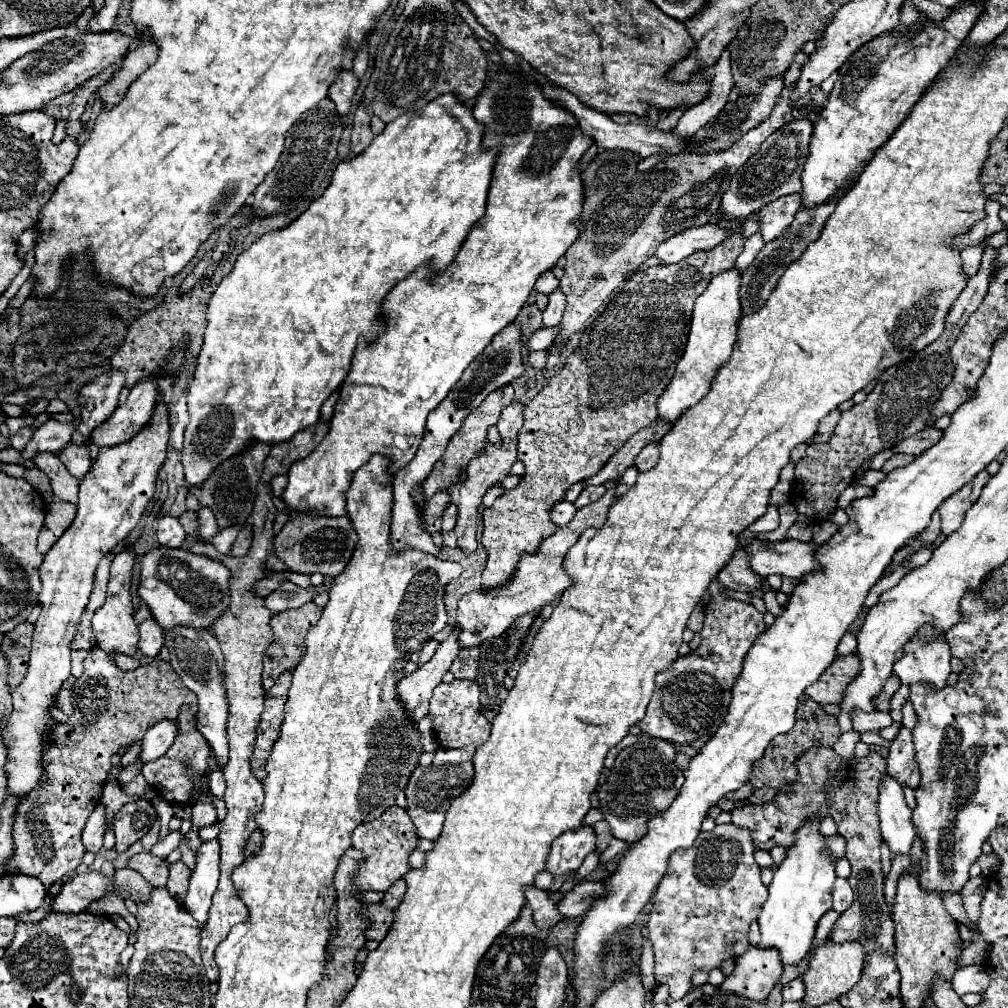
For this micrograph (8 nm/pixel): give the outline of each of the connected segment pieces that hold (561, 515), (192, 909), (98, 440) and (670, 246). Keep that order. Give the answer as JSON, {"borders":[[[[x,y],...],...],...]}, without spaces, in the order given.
{"borders":[[[[561,501],[561,503],[557,503],[555,507],[553,507],[553,511],[551,511],[551,517],[553,517],[553,523],[555,525],[567,525],[571,519],[573,519],[573,513],[575,513],[577,509],[575,509],[575,505],[573,503],[569,503],[569,501]]],[[[219,841],[203,843],[197,851],[197,867],[189,879],[189,893],[183,905],[201,925],[207,921],[211,897],[219,881],[219,851]]],[[[141,379],[131,389],[129,397],[121,405],[117,405],[113,415],[105,419],[105,425],[93,429],[93,437],[89,437],[89,443],[97,447],[113,447],[117,443],[129,441],[151,419],[155,405],[153,397],[157,395],[157,391],[157,379]]],[[[705,225],[705,227],[691,227],[675,237],[663,241],[655,253],[663,263],[679,263],[685,257],[697,251],[709,251],[717,247],[721,241],[729,239],[735,229],[727,229],[723,225]]]]}

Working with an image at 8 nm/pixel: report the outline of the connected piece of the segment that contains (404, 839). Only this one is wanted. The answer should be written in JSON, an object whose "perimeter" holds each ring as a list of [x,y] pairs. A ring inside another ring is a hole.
{"perimeter":[[[393,805],[383,813],[381,819],[373,823],[363,823],[353,831],[353,847],[365,853],[365,861],[359,867],[357,877],[353,879],[355,885],[367,891],[387,891],[397,879],[401,879],[409,871],[409,855],[417,847],[417,829],[413,829],[413,821],[409,819],[407,811]]]}

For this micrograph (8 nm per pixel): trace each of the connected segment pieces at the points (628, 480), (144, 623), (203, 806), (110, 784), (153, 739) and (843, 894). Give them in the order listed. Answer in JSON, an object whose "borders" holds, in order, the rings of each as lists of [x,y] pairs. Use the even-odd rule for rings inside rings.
{"borders":[[[[629,467],[629,469],[623,473],[623,479],[621,479],[621,485],[617,487],[617,493],[619,493],[619,495],[627,493],[627,491],[629,491],[629,487],[633,487],[633,483],[635,483],[637,475],[639,475],[639,471],[637,471],[635,467]]],[[[143,605],[135,613],[135,623],[139,627],[139,651],[145,657],[157,657],[163,645],[163,629],[153,621],[149,609]]],[[[203,795],[195,805],[193,805],[193,825],[195,827],[207,827],[217,821],[217,813],[213,807],[213,799],[209,795]]],[[[107,781],[105,787],[103,787],[103,795],[101,795],[101,803],[105,803],[107,807],[107,821],[113,823],[113,817],[115,813],[129,801],[140,800],[140,797],[125,795],[119,787],[117,781]]],[[[165,719],[165,721],[153,725],[143,737],[139,759],[143,763],[149,763],[153,759],[163,757],[167,753],[167,749],[173,745],[175,735],[177,735],[177,721]]],[[[837,879],[833,883],[833,909],[837,913],[843,913],[845,909],[849,909],[853,903],[853,891],[849,887],[847,879]]]]}

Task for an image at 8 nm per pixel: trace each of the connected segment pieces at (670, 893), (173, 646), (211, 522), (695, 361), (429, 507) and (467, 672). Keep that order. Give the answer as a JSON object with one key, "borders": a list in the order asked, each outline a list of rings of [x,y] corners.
{"borders":[[[[727,823],[727,825],[715,825],[715,829],[709,831],[709,833],[699,833],[697,841],[689,849],[677,849],[677,853],[671,855],[667,873],[661,879],[661,883],[657,885],[657,891],[655,891],[655,897],[653,897],[653,907],[651,907],[651,917],[649,917],[649,939],[651,939],[653,949],[655,949],[655,979],[657,979],[657,983],[669,985],[669,995],[673,999],[681,999],[681,997],[687,995],[687,991],[691,989],[691,977],[699,969],[711,971],[715,967],[721,967],[721,963],[727,961],[727,959],[729,961],[739,959],[749,949],[749,925],[759,917],[761,905],[765,903],[765,897],[767,897],[767,887],[761,883],[761,875],[759,875],[761,869],[757,867],[757,863],[753,859],[753,851],[755,849],[753,849],[753,841],[751,841],[749,831],[737,829],[737,825]]],[[[177,627],[165,633],[165,645],[171,653],[171,665],[177,675],[183,679],[185,687],[197,695],[197,729],[207,739],[213,749],[217,765],[227,765],[229,747],[227,747],[227,697],[225,697],[225,671],[223,671],[223,653],[217,639],[207,629],[189,629]]],[[[203,507],[197,511],[197,519],[199,519],[199,539],[213,539],[217,535],[217,521],[215,515],[211,513],[211,509]]],[[[731,269],[713,277],[713,281],[703,291],[703,295],[697,297],[685,353],[677,365],[675,377],[671,379],[671,383],[667,385],[665,393],[657,403],[661,419],[675,423],[689,407],[701,401],[703,395],[711,389],[711,383],[719,373],[719,367],[731,357],[731,349],[737,341],[737,325],[739,319],[743,317],[739,303],[739,287],[741,287],[741,275],[737,269]]],[[[447,489],[445,491],[439,491],[439,493],[435,493],[427,503],[425,503],[425,531],[429,531],[429,533],[437,533],[439,529],[441,529],[441,517],[443,517],[443,511],[445,511],[445,507],[451,503],[451,497],[449,497],[449,493],[447,493]]],[[[461,649],[457,661],[451,665],[451,673],[455,679],[475,679],[479,667],[479,649]]]]}

